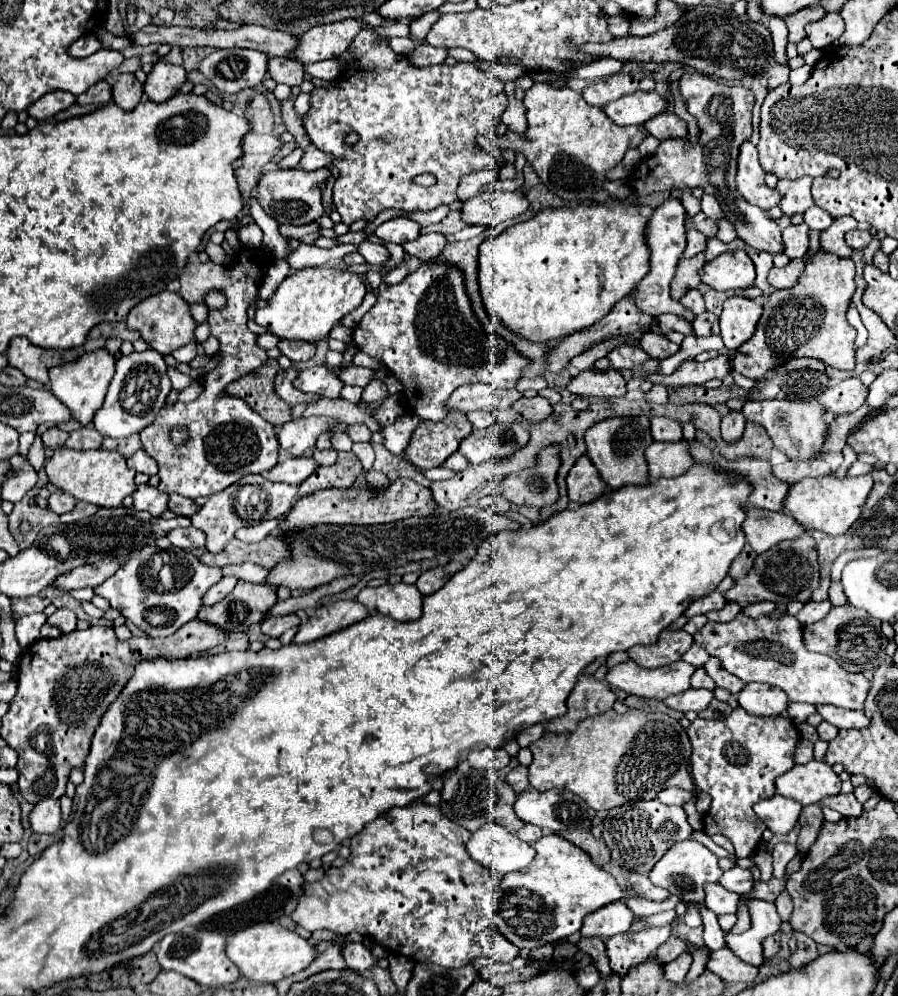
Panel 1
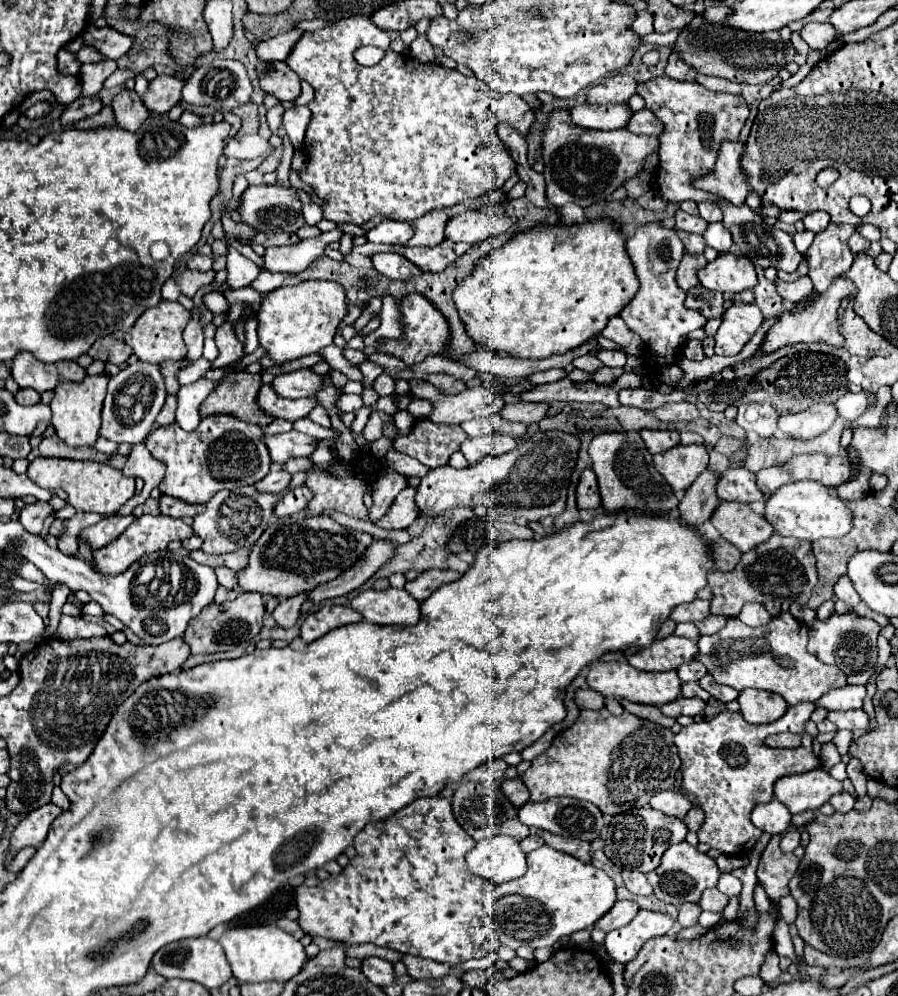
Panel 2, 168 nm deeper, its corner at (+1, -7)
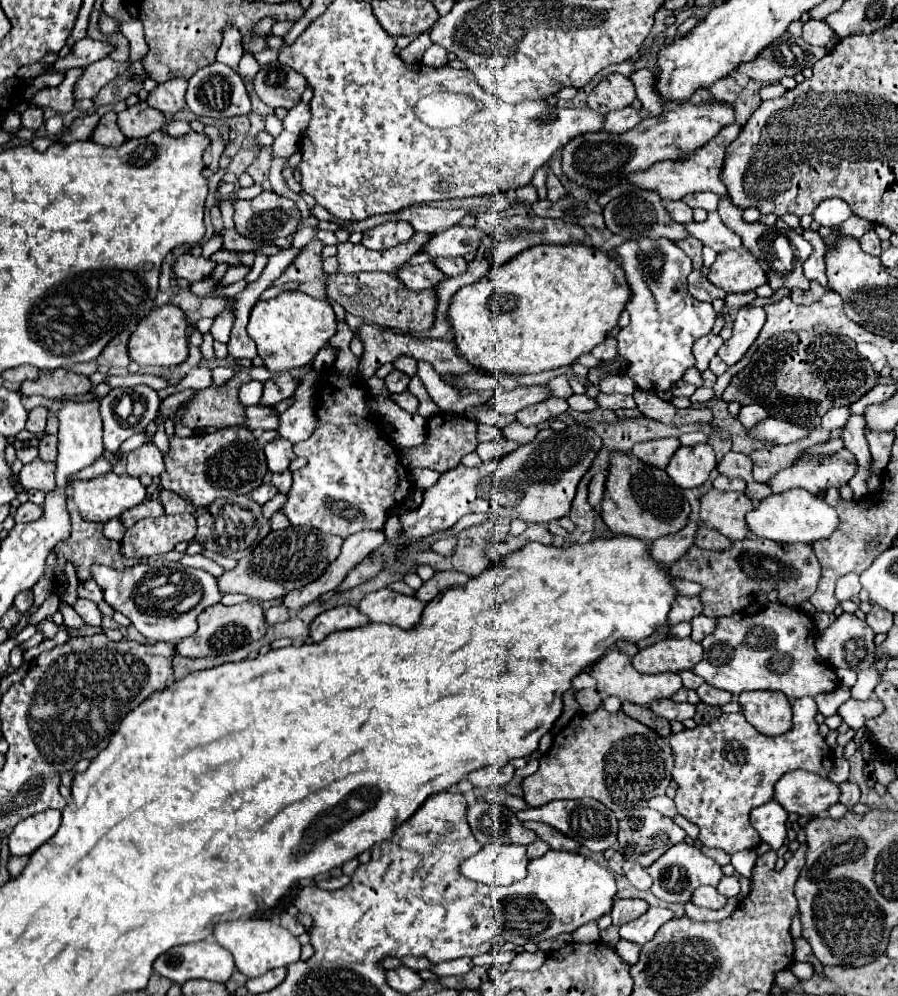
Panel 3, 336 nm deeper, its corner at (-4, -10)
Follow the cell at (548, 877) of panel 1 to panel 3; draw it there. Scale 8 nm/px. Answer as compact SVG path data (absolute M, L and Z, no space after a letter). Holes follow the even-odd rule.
M549 850L545 856L529 862L529 874L525 880L509 886L497 886L493 900L497 904L497 912L503 916L507 938L525 938L537 944L563 932L573 932L585 922L599 920L611 910L615 894L615 876L607 868L577 852Z

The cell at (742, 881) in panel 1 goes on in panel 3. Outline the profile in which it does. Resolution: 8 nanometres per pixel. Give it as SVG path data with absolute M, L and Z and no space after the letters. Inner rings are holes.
M723 876L723 880L719 882L719 886L717 886L717 890L719 890L719 894L723 894L723 896L737 896L739 894L739 880L735 878L735 876Z

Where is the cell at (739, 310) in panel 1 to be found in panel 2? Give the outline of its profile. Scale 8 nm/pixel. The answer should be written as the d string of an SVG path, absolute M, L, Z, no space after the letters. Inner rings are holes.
M732 303L724 315L722 325L714 337L716 355L738 355L742 347L760 329L764 317L756 305Z

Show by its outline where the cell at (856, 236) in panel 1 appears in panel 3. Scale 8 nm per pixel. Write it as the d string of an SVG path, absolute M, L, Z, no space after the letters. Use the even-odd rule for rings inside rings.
M875 230L867 232L859 242L861 242L861 248L863 248L867 254L871 254L871 256L879 256L879 254L881 254L881 240L877 238Z

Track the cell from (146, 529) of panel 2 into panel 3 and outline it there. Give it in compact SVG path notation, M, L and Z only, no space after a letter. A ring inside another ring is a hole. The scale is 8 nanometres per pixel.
M193 514L143 518L125 532L121 552L127 558L149 558L153 554L171 552L177 542L193 542L195 528L197 522Z

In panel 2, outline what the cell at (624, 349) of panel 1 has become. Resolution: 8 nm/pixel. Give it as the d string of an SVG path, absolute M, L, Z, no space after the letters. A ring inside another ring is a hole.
M600 351L598 359L606 367L618 367L618 369L622 369L626 365L626 355L622 351Z

